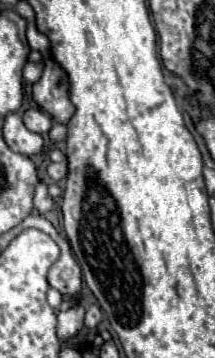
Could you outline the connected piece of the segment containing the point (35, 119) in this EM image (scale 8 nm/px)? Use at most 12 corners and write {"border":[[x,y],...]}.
{"border":[[41,109],[23,113],[23,123],[39,135],[49,133],[51,119]]}

